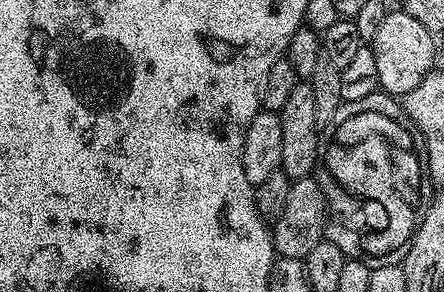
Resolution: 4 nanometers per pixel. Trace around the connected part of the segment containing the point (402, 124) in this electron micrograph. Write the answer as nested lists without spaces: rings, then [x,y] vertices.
[[[375,93],[360,97],[360,101],[362,111],[344,117],[342,123],[330,123],[336,125],[336,129],[334,126],[332,129],[324,129],[324,142],[320,147],[316,171],[328,188],[330,216],[325,238],[339,247],[347,259],[364,261],[364,265],[373,269],[393,263],[401,264],[406,258],[410,240],[414,238],[420,222],[418,198],[422,195],[426,146],[420,129],[416,129],[405,106],[397,98]]]

